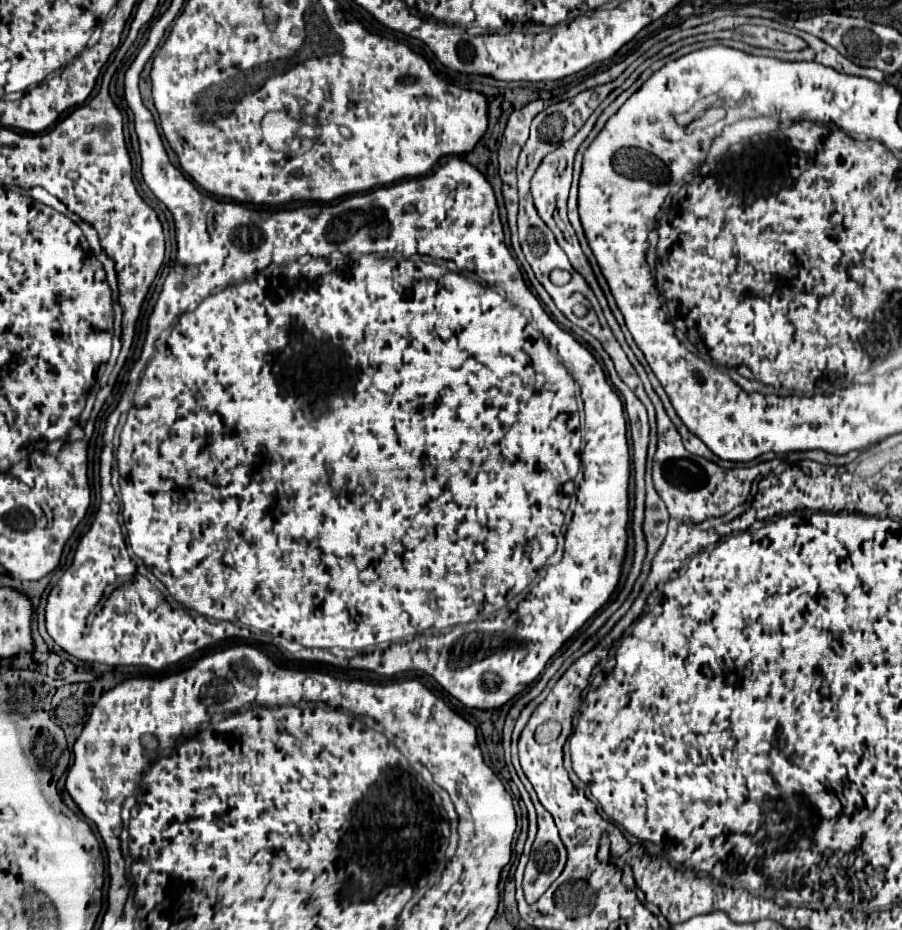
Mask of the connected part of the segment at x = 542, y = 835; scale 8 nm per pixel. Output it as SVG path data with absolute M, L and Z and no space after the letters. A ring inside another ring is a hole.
M533 793L533 803L537 809L539 831L537 831L533 851L525 867L525 879L523 879L525 899L529 903L535 903L547 891L547 887L559 877L567 861L567 851L557 833L551 813L535 799L535 793Z

